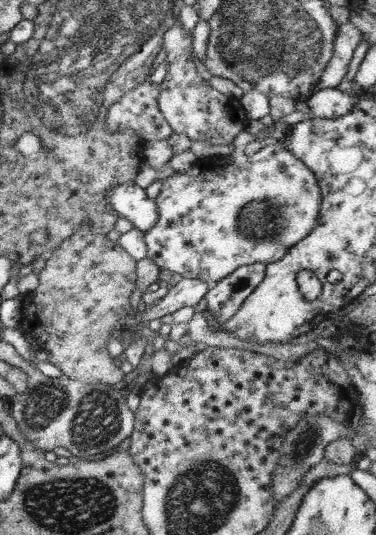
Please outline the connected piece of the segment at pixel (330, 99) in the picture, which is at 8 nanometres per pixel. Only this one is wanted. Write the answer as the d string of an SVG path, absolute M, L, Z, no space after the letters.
M337 87L325 88L311 92L309 98L305 98L305 105L319 119L337 118L353 110L357 102L357 95L349 96L341 92Z

